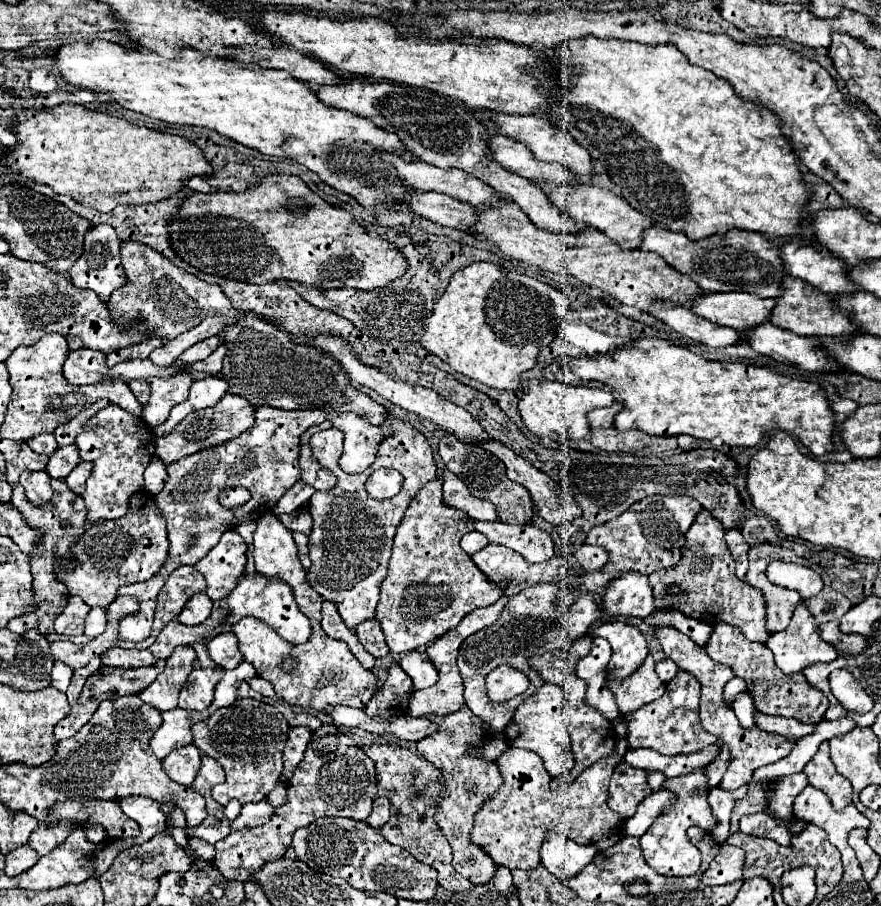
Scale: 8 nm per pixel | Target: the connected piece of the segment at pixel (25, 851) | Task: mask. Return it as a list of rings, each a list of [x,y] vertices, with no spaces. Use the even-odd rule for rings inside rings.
[[[30,845],[16,847],[14,851],[10,851],[10,853],[6,855],[6,875],[8,875],[8,877],[20,875],[22,871],[30,869],[38,859],[40,859],[38,851],[34,851]]]

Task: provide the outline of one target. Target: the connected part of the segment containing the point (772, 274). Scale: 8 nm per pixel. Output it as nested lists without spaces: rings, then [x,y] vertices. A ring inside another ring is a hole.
[[[658,223],[650,225],[650,229],[642,235],[644,251],[654,251],[664,257],[676,271],[690,275],[694,283],[698,283],[704,291],[750,291],[762,297],[778,297],[780,281],[786,275],[782,269],[782,261],[778,257],[778,247],[756,231],[734,229],[726,235],[712,235],[710,239],[692,241],[680,231],[662,229]]]

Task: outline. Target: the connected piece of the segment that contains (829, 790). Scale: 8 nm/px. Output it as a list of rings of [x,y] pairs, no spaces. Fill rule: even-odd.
[[[828,743],[820,745],[818,753],[806,763],[804,773],[808,775],[812,787],[828,795],[836,811],[842,811],[846,805],[852,803],[852,785],[834,769],[828,755]]]

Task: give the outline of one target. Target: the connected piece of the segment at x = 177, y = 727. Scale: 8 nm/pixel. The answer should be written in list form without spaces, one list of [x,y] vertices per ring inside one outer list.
[[[222,685],[222,691],[216,691],[212,705],[208,707],[208,711],[188,711],[188,709],[170,709],[164,711],[164,723],[160,725],[160,729],[154,733],[154,737],[150,739],[150,751],[158,757],[164,759],[168,753],[172,753],[174,749],[180,749],[188,743],[192,743],[192,731],[190,727],[202,719],[208,719],[216,709],[226,707],[228,703],[224,703],[224,693],[230,693],[230,703],[234,701],[232,697],[236,695],[238,687],[236,685]]]

